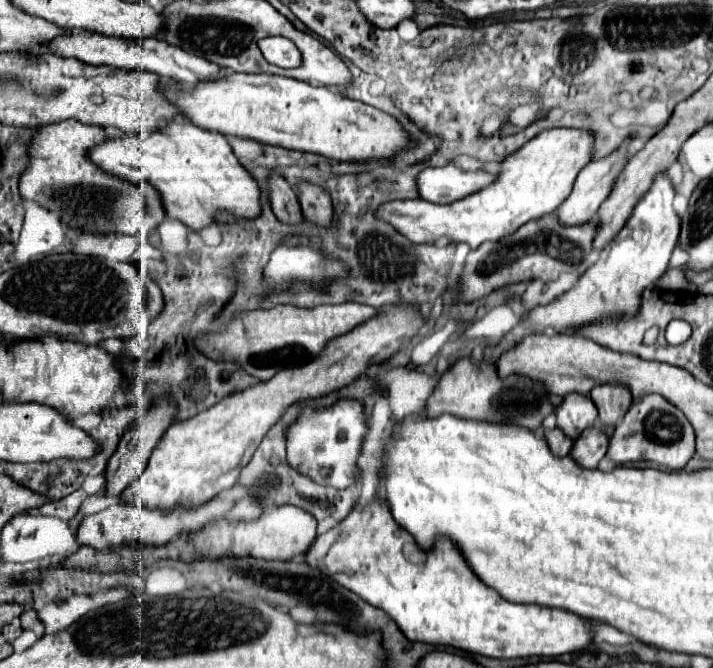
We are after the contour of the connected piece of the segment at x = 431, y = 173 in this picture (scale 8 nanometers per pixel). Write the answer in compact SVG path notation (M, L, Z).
M454 166L444 168L424 168L416 178L416 188L420 198L432 200L434 204L448 204L456 202L470 192L478 192L486 184L494 180L494 174L476 170L476 172L464 172Z

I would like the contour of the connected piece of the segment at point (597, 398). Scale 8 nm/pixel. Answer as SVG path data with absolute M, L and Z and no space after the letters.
M616 382L598 384L598 388L590 392L590 398L600 412L600 422L608 428L616 426L618 420L624 416L624 412L632 404L630 388L626 388L624 384L616 384Z

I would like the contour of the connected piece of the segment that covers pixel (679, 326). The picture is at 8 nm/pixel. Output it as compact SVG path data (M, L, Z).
M672 320L672 322L666 326L666 332L664 332L666 342L668 342L670 346L680 346L680 344L684 344L684 342L690 338L690 334L692 334L692 328L690 328L690 324L684 322L684 320Z

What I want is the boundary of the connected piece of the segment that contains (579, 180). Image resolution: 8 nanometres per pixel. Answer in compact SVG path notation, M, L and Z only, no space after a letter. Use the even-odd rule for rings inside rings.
M622 146L618 152L588 162L580 174L576 176L572 194L556 208L556 218L564 226L576 226L586 224L596 216L598 206L606 200L608 192L612 190L612 182L618 174L620 164L624 164L626 158L626 146Z

